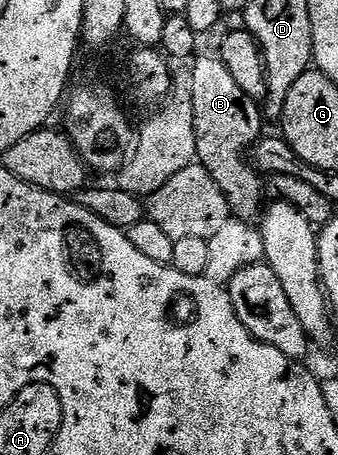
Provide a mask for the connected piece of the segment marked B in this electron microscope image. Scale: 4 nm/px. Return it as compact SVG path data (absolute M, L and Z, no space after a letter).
M204 57L194 59L196 62L191 70L189 84L193 128L196 130L195 157L198 165L203 166L213 176L221 192L225 192L232 215L244 220L255 220L265 209L264 179L248 158L251 147L264 133L265 114L260 103L249 97L241 89L241 84L237 84L237 80L233 80L233 75L223 63L222 57Z

